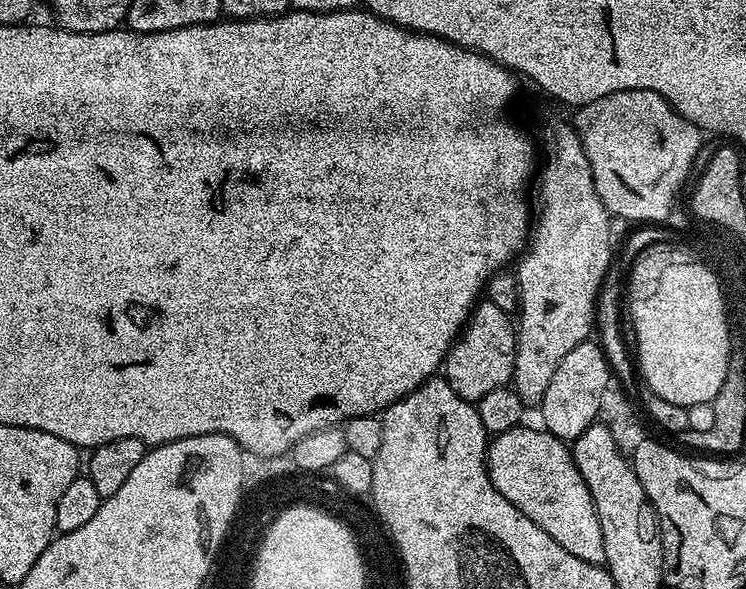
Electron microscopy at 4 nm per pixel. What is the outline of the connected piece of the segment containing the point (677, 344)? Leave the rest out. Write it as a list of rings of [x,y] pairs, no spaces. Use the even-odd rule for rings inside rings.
[[[648,255],[635,263],[626,280],[626,312],[632,315],[636,331],[634,356],[643,383],[667,402],[689,410],[695,404],[711,405],[722,390],[725,352],[729,352],[716,283],[696,264],[668,260],[664,255]],[[636,288],[652,288],[652,292],[636,296]]]

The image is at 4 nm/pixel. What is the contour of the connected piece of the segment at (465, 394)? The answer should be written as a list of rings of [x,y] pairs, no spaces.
[[[484,298],[477,303],[466,331],[453,343],[442,365],[443,379],[458,398],[475,402],[511,381],[516,361],[516,330],[513,317],[498,310],[492,300]]]

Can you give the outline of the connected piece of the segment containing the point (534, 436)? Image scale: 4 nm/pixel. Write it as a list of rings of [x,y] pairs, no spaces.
[[[521,426],[491,437],[486,457],[486,467],[494,490],[506,498],[534,526],[542,526],[562,550],[570,550],[582,562],[603,565],[606,546],[602,542],[600,519],[594,498],[572,457],[572,449],[543,427]]]

